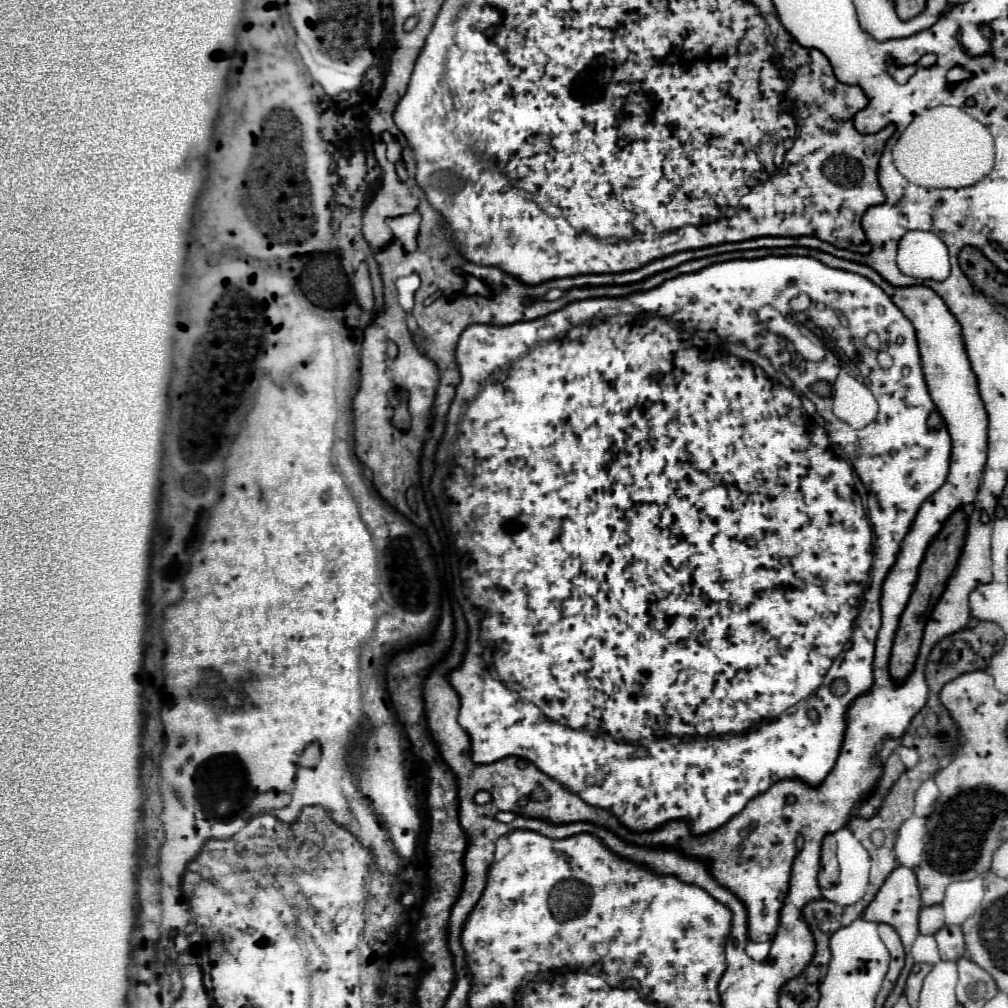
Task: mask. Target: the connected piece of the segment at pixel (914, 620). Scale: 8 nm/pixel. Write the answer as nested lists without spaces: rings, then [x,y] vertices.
[[[958,509],[942,527],[942,531],[938,533],[938,537],[930,543],[928,551],[926,551],[926,557],[920,565],[920,575],[918,575],[918,581],[916,581],[916,587],[910,595],[910,601],[902,613],[902,619],[900,619],[900,627],[896,631],[896,639],[894,639],[894,647],[892,647],[892,659],[890,659],[890,673],[894,677],[894,681],[902,681],[906,679],[906,675],[912,671],[914,667],[914,661],[916,661],[916,655],[918,655],[918,649],[920,649],[920,639],[922,639],[922,631],[924,631],[924,623],[928,621],[934,605],[938,603],[944,587],[946,587],[946,581],[948,577],[952,575],[956,563],[958,563],[958,557],[960,557],[960,549],[964,545],[964,535],[966,535],[966,515],[962,509]]]

